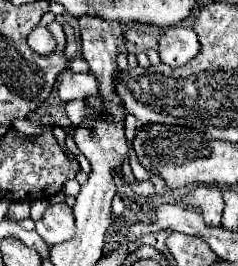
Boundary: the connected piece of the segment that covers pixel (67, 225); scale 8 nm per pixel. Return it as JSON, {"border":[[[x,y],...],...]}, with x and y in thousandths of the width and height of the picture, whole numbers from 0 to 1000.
{"border":[[[206,767],[181,820],[147,835],[147,865],[189,910],[265,910],[307,895],[307,850],[307,797],[282,767]]]}

